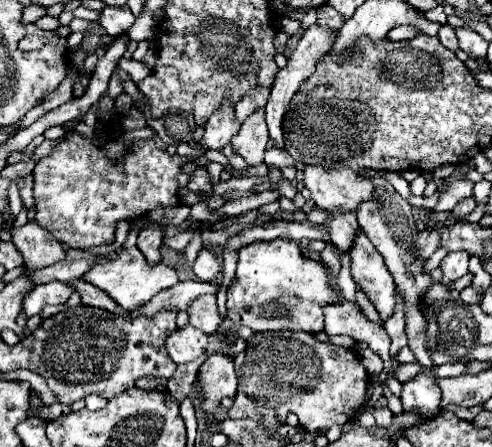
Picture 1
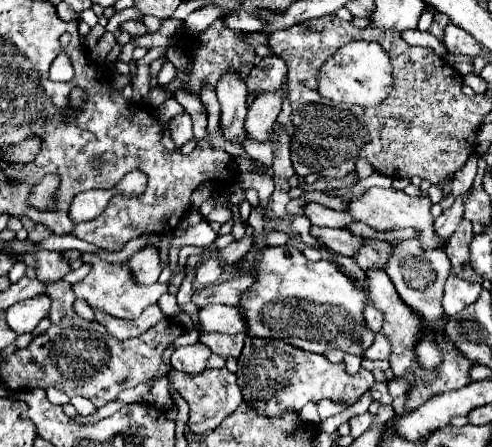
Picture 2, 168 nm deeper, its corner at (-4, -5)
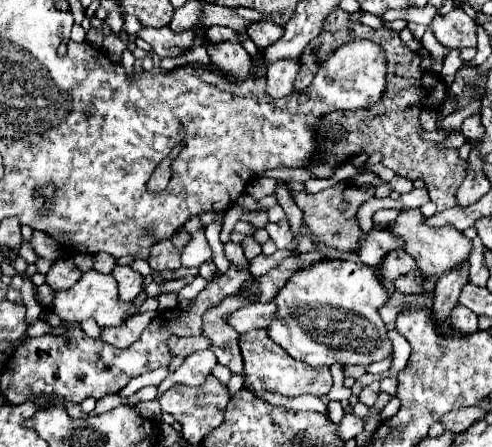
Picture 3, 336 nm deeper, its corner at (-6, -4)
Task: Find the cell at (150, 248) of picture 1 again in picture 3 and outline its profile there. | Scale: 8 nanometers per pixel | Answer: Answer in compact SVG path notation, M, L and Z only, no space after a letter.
M116 266L112 276L118 282L118 294L122 302L132 302L136 294L142 290L142 276L134 272L130 266Z

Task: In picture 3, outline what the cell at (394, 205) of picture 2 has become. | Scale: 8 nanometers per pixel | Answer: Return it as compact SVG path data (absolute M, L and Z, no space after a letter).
M402 210L396 218L396 222L392 224L390 232L394 236L400 236L406 242L404 250L416 260L416 264L424 276L440 280L446 272L460 268L468 260L468 256L472 252L472 240L468 240L456 228L450 228L450 226L428 228L426 224L422 224L422 220L424 220L424 216L420 214L420 210Z

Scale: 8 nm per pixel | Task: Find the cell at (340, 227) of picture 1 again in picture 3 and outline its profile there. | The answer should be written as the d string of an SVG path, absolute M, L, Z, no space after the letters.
M396 250L390 252L384 262L378 268L378 274L386 280L396 280L398 276L404 276L406 272L416 272L418 266L414 262L414 258L410 254L406 254L404 250Z

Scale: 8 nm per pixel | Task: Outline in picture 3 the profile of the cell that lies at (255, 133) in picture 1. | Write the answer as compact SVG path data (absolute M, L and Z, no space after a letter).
M278 60L268 64L268 94L278 100L294 92L294 78L300 70L300 60Z

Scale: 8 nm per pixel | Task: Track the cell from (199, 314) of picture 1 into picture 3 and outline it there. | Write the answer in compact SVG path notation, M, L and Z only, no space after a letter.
M254 302L254 304L248 304L236 312L232 312L228 316L228 324L238 332L238 334L244 334L244 332L250 332L254 328L262 328L262 330L268 330L272 318L274 318L274 312L276 312L276 304L274 302Z

